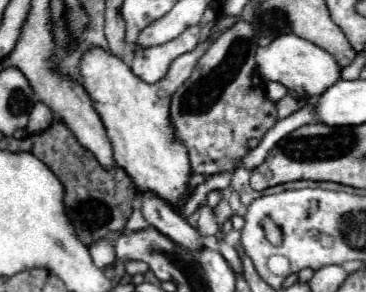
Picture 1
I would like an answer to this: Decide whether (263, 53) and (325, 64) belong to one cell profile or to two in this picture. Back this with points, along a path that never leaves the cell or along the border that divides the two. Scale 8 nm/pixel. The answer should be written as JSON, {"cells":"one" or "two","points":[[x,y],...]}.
{"cells":"one","points":[[289,66]]}

